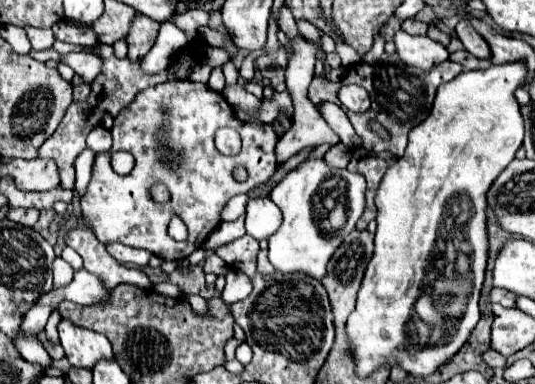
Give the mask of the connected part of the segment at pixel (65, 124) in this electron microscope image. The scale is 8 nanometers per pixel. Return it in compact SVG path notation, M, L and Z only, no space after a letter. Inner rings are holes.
M100 43L100 45L90 47L90 51L102 57L102 73L92 81L92 85L90 85L90 87L92 87L90 97L86 99L86 103L74 101L74 103L68 107L68 111L66 111L62 123L58 125L58 129L54 131L54 135L48 137L48 139L44 141L44 145L40 147L40 151L38 151L40 157L50 157L50 159L54 159L54 161L58 163L60 177L62 177L60 185L66 187L66 189L72 189L72 187L74 187L74 161L76 161L76 157L86 149L86 135L88 135L94 127L98 127L98 125L102 123L102 115L104 115L104 113L110 113L112 117L116 117L116 115L120 113L120 109L126 107L126 105L136 97L136 93L140 93L142 89L176 79L176 67L174 67L174 65L170 65L170 67L166 67L166 69L162 69L162 71L158 71L158 73L154 73L154 75L148 75L148 73L144 73L144 71L140 69L140 61L134 63L134 61L130 61L128 57L118 59L118 57L114 55L112 45Z

